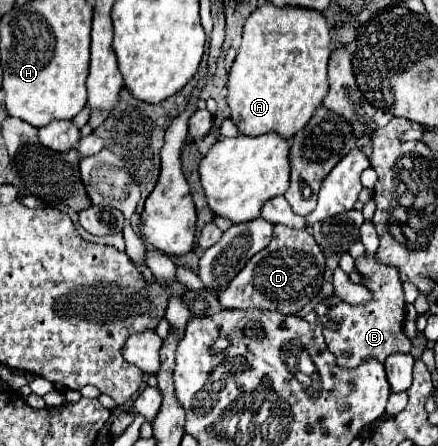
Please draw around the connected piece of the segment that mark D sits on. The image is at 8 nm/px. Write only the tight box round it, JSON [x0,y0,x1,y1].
[219,225,325,315]

